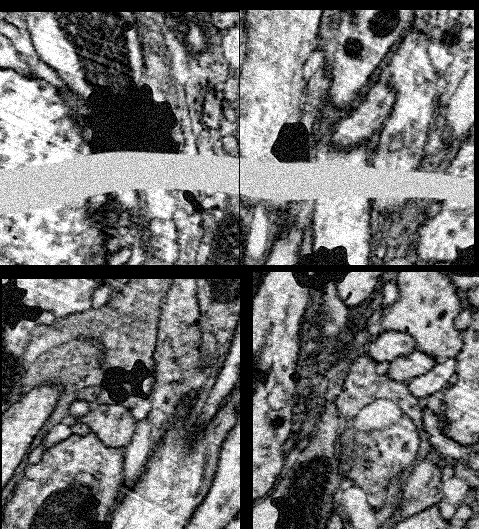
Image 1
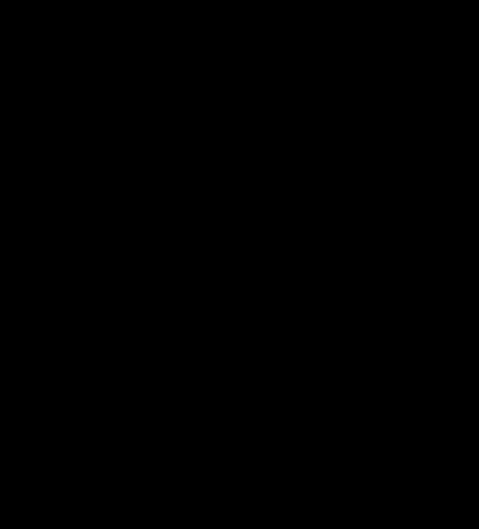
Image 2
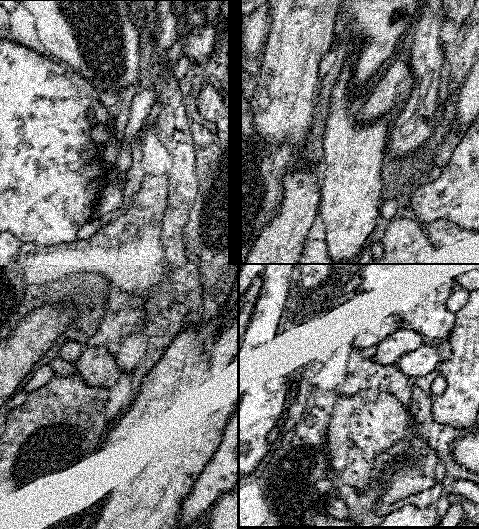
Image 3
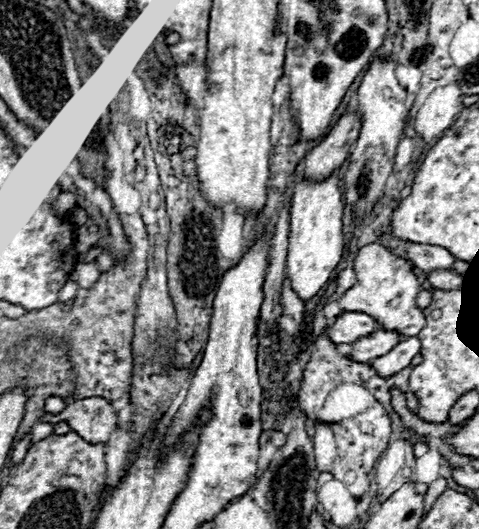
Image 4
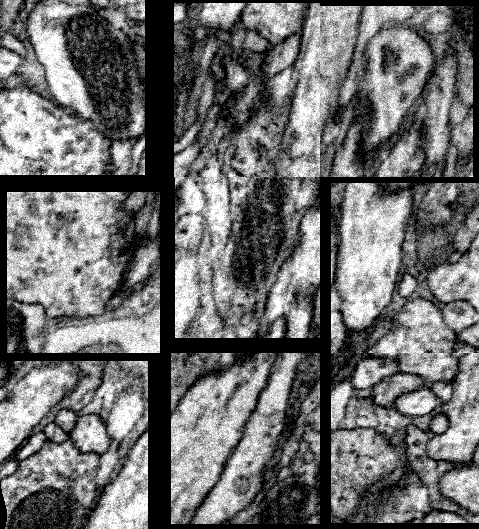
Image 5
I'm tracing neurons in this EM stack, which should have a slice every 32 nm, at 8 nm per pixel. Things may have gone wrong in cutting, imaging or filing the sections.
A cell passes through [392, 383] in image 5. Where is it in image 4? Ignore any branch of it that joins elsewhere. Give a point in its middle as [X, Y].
[365, 350]

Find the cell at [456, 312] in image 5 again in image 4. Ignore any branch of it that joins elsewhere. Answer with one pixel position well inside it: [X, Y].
[423, 257]

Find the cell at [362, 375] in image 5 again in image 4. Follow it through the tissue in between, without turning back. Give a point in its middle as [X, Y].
[349, 326]

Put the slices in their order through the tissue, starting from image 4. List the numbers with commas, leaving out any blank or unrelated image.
4, 1, 3, 5

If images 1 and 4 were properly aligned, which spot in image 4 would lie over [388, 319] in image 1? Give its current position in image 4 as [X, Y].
[342, 302]

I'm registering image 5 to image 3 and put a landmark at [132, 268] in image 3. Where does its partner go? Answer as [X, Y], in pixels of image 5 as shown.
[147, 340]

